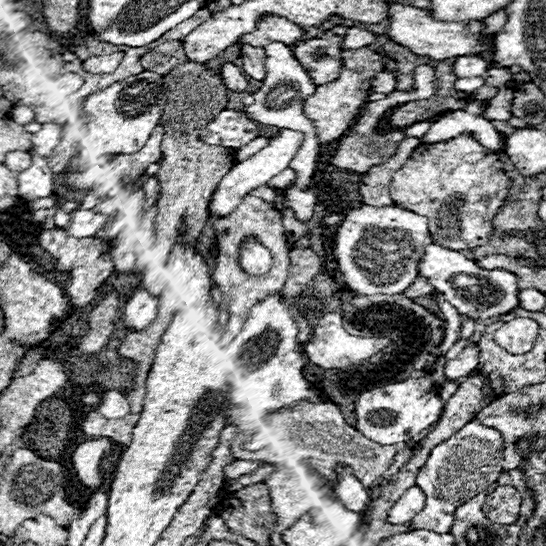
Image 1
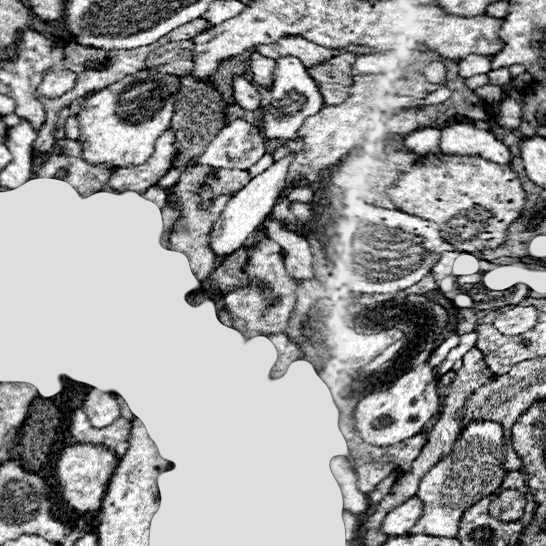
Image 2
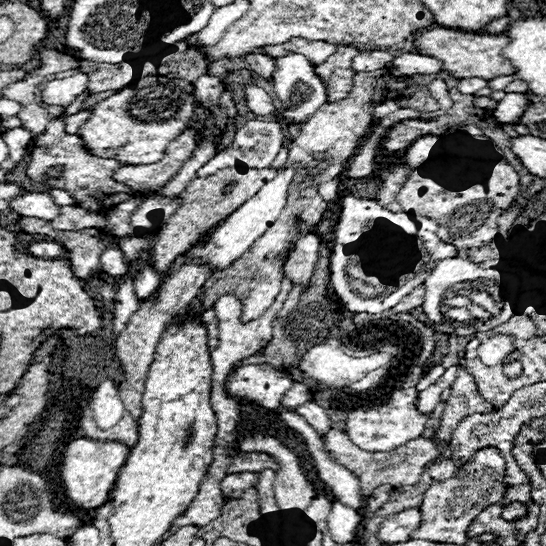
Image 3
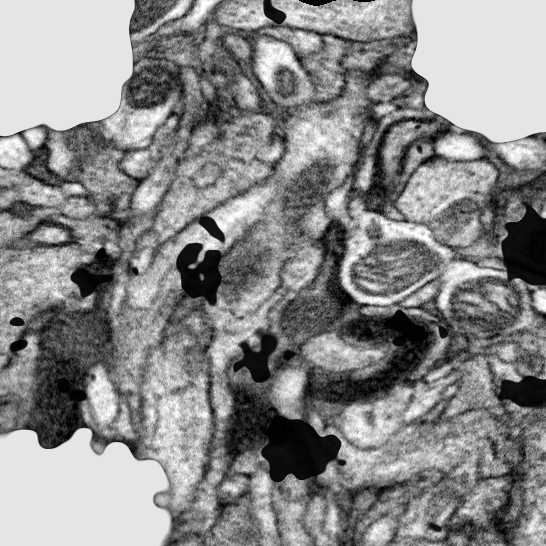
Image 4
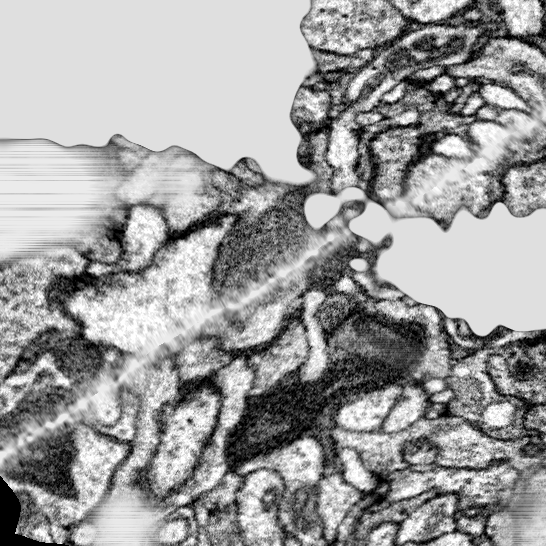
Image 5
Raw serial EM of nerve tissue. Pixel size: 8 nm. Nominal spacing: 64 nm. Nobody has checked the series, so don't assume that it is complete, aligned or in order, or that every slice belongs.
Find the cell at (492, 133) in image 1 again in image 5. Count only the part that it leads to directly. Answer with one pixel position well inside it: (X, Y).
(453, 145)

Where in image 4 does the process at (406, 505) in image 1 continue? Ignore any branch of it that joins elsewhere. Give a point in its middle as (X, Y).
(379, 535)

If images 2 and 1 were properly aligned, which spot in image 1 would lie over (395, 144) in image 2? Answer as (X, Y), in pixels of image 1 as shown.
(391, 141)

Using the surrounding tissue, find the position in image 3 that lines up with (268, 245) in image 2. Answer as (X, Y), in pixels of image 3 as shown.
(279, 240)

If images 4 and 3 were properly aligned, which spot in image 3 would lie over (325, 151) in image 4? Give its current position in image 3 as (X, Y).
(325, 146)

